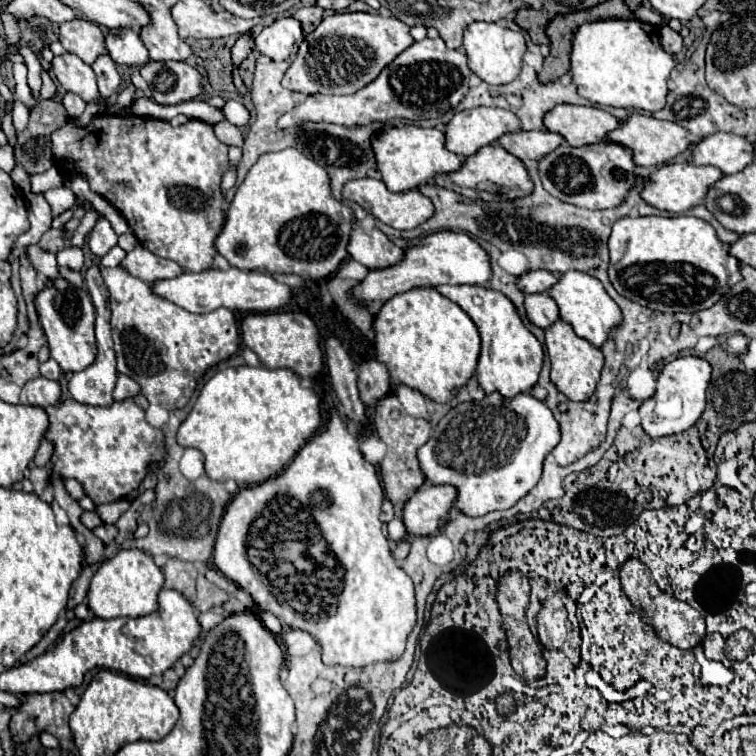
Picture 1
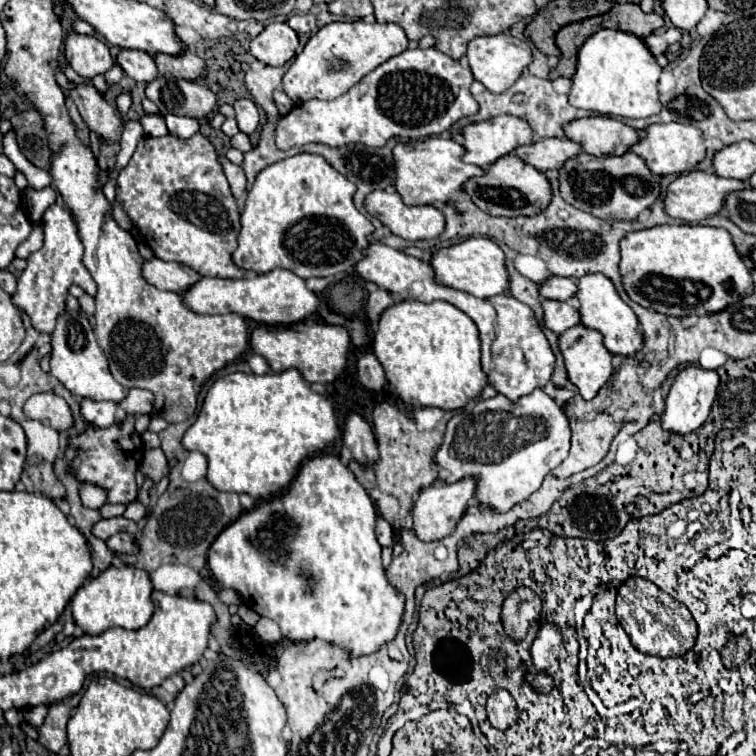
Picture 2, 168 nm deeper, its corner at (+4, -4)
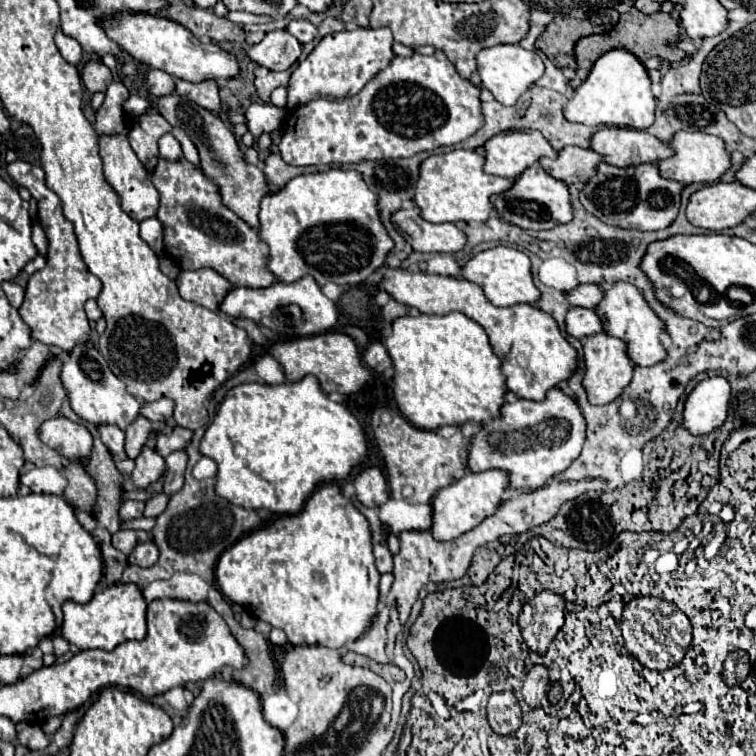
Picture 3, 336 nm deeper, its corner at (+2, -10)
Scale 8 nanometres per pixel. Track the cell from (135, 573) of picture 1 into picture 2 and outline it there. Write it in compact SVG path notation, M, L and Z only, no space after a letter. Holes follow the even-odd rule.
M109 566L97 578L83 584L71 600L73 620L77 626L83 628L85 634L101 634L107 628L121 626L127 630L137 630L149 622L153 616L153 602L151 602L153 584L149 572L137 566Z

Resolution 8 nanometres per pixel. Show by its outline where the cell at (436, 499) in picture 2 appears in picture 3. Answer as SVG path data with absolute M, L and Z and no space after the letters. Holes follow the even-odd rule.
M485 470L463 476L455 480L451 486L437 492L433 498L433 536L437 540L453 540L471 528L479 526L487 516L491 516L499 504L503 492L509 490L509 476L505 470Z

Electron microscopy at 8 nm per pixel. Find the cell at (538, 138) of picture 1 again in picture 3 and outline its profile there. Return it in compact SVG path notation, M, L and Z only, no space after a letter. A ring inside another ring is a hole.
M569 146L559 152L557 158L543 158L541 166L547 174L567 184L585 184L595 176L597 166L603 162L603 156L591 148Z

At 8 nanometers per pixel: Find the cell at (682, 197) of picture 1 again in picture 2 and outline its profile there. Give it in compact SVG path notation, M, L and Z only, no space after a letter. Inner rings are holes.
M691 170L687 174L677 176L669 188L667 188L667 196L665 196L665 212L671 218L679 218L685 222L699 222L703 218L709 218L713 214L717 214L723 208L723 200L727 196L727 192L733 190L741 190L747 188L745 182L741 180L731 180L731 178L721 178L715 174L707 174L701 170Z

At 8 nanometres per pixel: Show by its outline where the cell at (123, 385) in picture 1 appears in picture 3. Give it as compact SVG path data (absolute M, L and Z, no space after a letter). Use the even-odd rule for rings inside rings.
M161 398L157 402L143 404L141 416L149 418L151 422L167 422L173 418L173 408L175 408L175 404L169 398Z

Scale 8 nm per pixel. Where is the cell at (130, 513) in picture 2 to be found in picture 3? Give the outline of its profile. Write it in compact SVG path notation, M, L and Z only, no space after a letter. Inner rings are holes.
M159 492L159 494L155 494L155 496L151 496L149 500L147 500L147 508L145 508L145 516L159 516L165 508L167 508L167 504L169 504L169 494L165 494L165 492Z

